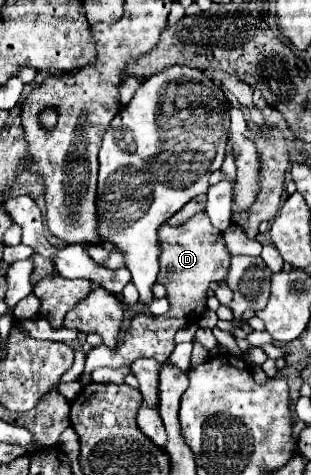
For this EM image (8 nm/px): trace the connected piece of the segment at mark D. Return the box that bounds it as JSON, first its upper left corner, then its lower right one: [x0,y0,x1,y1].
[80,214,232,386]

